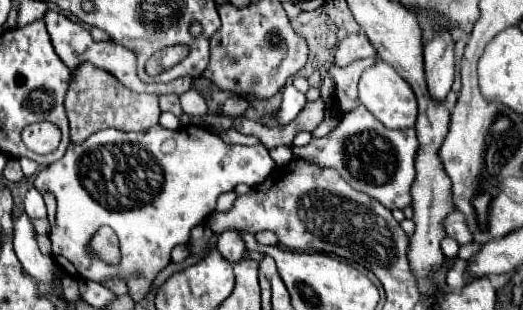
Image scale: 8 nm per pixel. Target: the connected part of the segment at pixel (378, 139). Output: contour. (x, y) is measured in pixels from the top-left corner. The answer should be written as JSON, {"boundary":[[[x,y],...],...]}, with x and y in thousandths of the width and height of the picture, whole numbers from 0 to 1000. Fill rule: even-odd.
{"boundary":[[[683,342],[656,368],[648,406],[621,445],[598,445],[583,477],[560,471],[564,510],[572,503],[610,535],[641,542],[679,613],[725,645],[744,677],[771,677],[786,665],[786,594],[793,581],[797,484],[801,452],[793,413],[744,419],[725,387],[717,387],[717,374],[698,342]]]}

